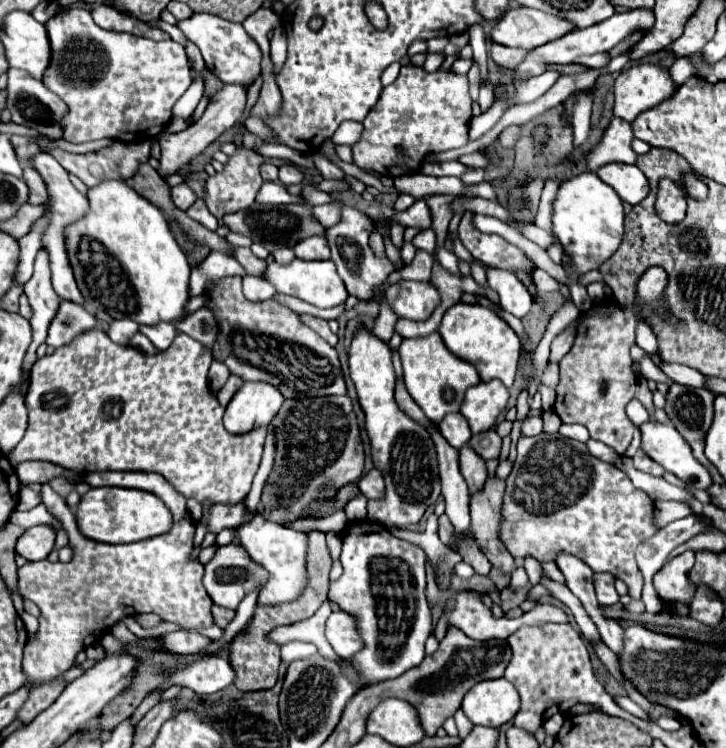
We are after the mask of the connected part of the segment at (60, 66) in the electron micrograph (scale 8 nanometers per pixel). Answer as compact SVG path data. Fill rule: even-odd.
M70 9L64 15L56 15L46 23L46 31L52 45L52 63L42 83L56 91L56 95L70 107L70 113L62 119L64 139L72 143L84 143L94 139L118 139L126 143L150 141L160 135L170 123L172 105L184 95L192 83L186 51L180 43L152 41L136 37L132 33L116 33L98 27L84 9Z

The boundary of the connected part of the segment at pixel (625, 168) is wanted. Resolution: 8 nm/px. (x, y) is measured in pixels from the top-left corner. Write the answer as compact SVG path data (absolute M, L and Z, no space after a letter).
M608 163L596 171L596 175L614 187L614 191L620 195L622 201L630 205L638 205L642 199L650 193L648 177L636 167L626 163Z

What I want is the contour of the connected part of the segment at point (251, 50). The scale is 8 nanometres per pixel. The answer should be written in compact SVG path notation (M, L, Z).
M194 13L192 17L178 21L176 27L186 35L188 41L192 41L200 47L206 65L224 83L244 83L248 87L260 75L262 51L260 51L260 47L256 47L256 41L244 31L244 27L240 23L232 23L232 21L226 21L226 19L222 19L218 15L210 15L210 13Z

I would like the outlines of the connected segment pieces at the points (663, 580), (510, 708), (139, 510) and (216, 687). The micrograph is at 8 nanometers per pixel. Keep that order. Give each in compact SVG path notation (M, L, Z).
M684 551L682 555L670 559L654 575L654 587L664 601L670 601L670 603L686 601L686 603L690 603L690 599L694 597L694 591L696 591L696 587L688 579L692 565L694 565L694 553Z
M504 677L476 683L462 701L462 711L474 725L500 727L516 715L518 691Z
M92 487L82 495L76 521L82 535L102 543L136 543L172 529L172 513L154 493L126 487Z
M212 655L206 659L200 659L196 663L192 663L190 667L176 671L174 677L162 685L158 685L158 689L168 689L170 685L184 685L190 687L192 691L200 693L200 695L208 695L208 693L216 693L222 691L224 687L232 685L236 679L236 673L232 671L232 665L226 657L220 655Z

